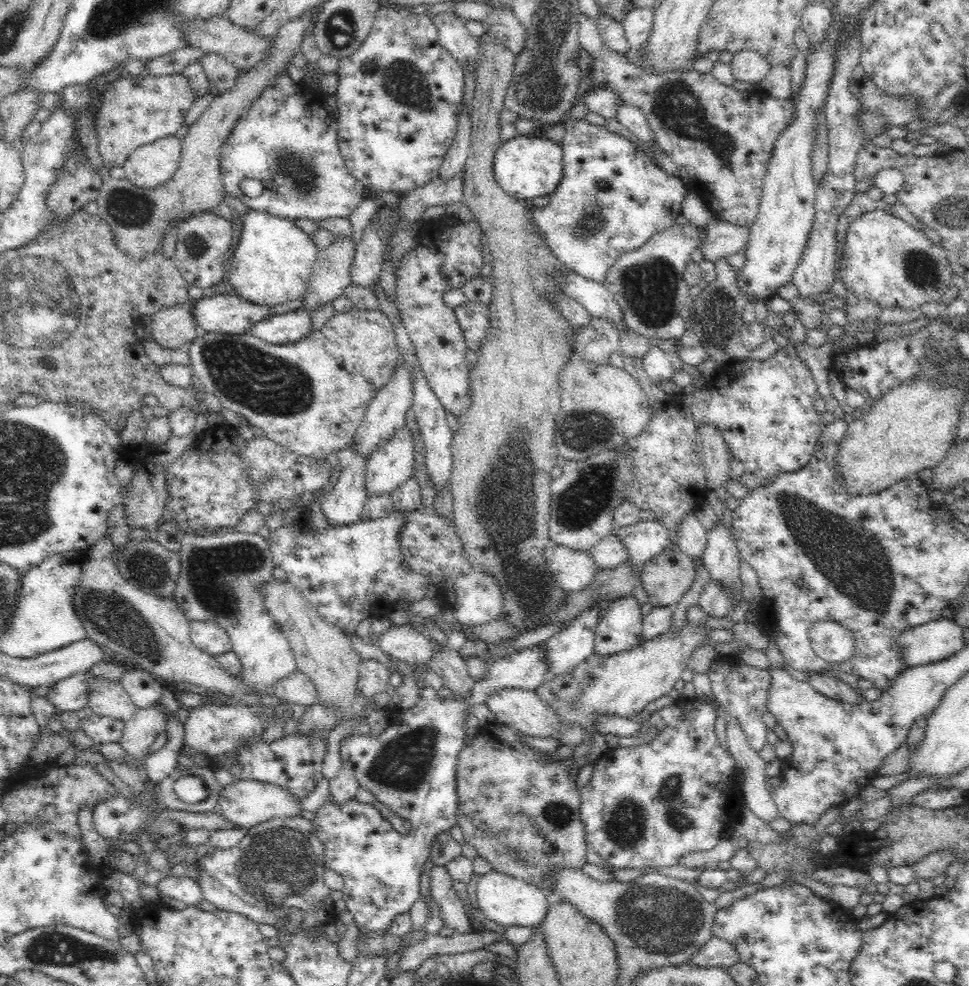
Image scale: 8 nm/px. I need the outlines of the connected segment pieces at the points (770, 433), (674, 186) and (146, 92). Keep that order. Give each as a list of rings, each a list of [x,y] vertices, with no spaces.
[[[780,347],[778,351],[776,351],[768,360],[753,360],[753,359],[744,359],[743,361],[735,361],[734,366],[732,368],[728,368],[726,372],[722,372],[722,378],[718,376],[715,378],[714,382],[710,384],[710,388],[702,389],[700,391],[691,391],[685,390],[676,397],[673,398],[670,404],[666,405],[664,408],[658,408],[658,410],[654,411],[650,422],[644,426],[644,430],[638,434],[638,436],[634,436],[630,440],[621,446],[620,448],[625,454],[629,454],[631,459],[633,460],[633,485],[627,494],[627,500],[632,504],[639,506],[642,511],[652,511],[655,514],[655,520],[660,521],[669,532],[669,548],[672,550],[676,549],[676,532],[678,532],[681,521],[686,516],[686,512],[690,510],[693,506],[697,507],[699,503],[702,501],[703,492],[708,489],[707,480],[702,476],[703,471],[701,468],[700,461],[698,460],[698,453],[694,451],[694,442],[695,442],[695,431],[702,422],[709,422],[713,424],[716,428],[719,428],[719,431],[723,434],[725,443],[727,444],[729,453],[734,458],[738,458],[742,464],[745,466],[745,470],[748,472],[754,472],[756,476],[760,476],[760,478],[766,478],[766,480],[772,480],[772,478],[776,478],[780,472],[794,472],[799,468],[806,466],[810,459],[816,455],[817,443],[819,442],[819,436],[822,434],[823,428],[825,427],[824,423],[822,423],[821,411],[816,412],[814,408],[814,402],[816,399],[822,401],[822,397],[818,393],[816,382],[810,372],[810,368],[808,365],[804,363],[804,361],[800,360],[798,354],[795,350],[792,350],[790,347]]]
[[[575,118],[567,119],[565,125],[565,135],[560,144],[563,152],[563,170],[560,184],[556,186],[554,192],[551,192],[550,201],[547,205],[536,208],[535,206],[527,204],[526,209],[528,209],[528,215],[530,215],[532,223],[534,223],[535,232],[539,233],[543,242],[547,245],[548,251],[551,252],[551,254],[554,254],[554,257],[558,260],[559,264],[564,264],[568,270],[576,272],[583,278],[598,283],[604,283],[608,270],[616,264],[616,260],[618,260],[620,256],[624,256],[626,252],[634,252],[634,250],[638,250],[640,246],[648,244],[648,242],[652,240],[652,236],[656,236],[656,234],[660,234],[660,232],[664,232],[664,230],[669,229],[672,225],[676,224],[677,218],[681,215],[681,206],[688,190],[682,179],[672,175],[668,176],[668,173],[666,173],[662,167],[659,168],[652,164],[650,158],[640,151],[640,148],[636,143],[623,138],[622,135],[616,135],[616,133],[608,131],[605,126],[592,124],[586,122],[584,119]]]
[[[140,74],[130,78],[120,77],[111,82],[102,94],[102,106],[95,119],[99,153],[104,166],[108,169],[123,167],[135,148],[165,136],[174,136],[180,128],[186,126],[186,114],[196,98],[198,96],[194,88],[182,74],[159,77]]]

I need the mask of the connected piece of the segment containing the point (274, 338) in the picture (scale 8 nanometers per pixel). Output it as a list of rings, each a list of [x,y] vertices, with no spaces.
[[[295,309],[256,322],[247,332],[270,344],[287,345],[306,338],[313,331],[310,322],[311,314],[309,312]]]

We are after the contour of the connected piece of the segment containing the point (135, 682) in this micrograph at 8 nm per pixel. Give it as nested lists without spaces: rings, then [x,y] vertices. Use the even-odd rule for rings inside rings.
[[[128,667],[120,681],[136,710],[146,708],[150,704],[156,706],[162,700],[164,682],[158,682],[156,676],[145,670]]]

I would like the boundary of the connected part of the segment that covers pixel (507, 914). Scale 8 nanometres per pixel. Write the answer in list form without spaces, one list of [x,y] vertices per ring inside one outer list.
[[[492,870],[478,878],[475,895],[479,917],[486,917],[494,920],[502,926],[534,926],[540,924],[549,909],[549,902],[546,900],[545,891],[526,883],[522,879],[512,877],[504,873]]]

